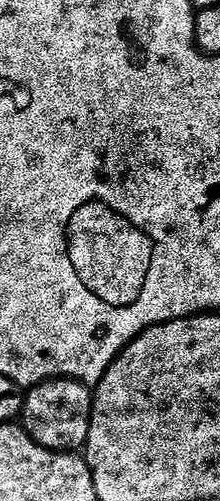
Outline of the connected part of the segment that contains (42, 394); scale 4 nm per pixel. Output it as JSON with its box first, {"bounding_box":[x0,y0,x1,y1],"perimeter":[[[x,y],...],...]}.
{"bounding_box":[20,379,96,451],"perimeter":[[[51,379],[35,384],[31,393],[25,394],[20,414],[20,424],[29,433],[36,443],[40,443],[45,449],[55,451],[78,451],[85,446],[90,434],[90,415],[94,412],[96,404],[91,390],[82,382],[73,379]]]}

